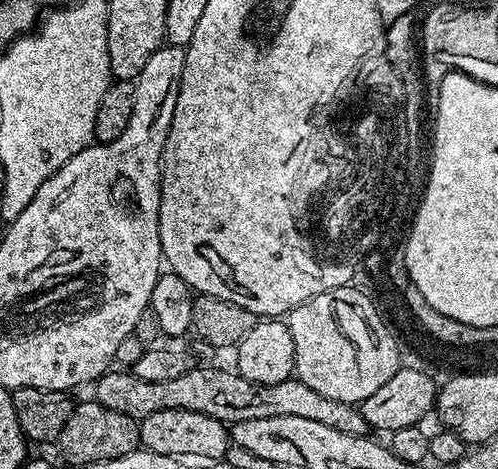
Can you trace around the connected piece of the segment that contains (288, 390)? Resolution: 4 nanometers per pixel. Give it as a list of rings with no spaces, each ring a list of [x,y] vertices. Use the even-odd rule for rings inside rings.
[[[197,364],[176,380],[150,384],[147,380],[139,380],[139,376],[128,369],[113,368],[97,379],[95,400],[107,408],[115,408],[115,412],[123,412],[138,420],[160,410],[203,412],[203,416],[211,416],[226,424],[243,420],[268,420],[271,416],[300,416],[303,420],[319,420],[319,424],[327,424],[327,428],[335,428],[335,432],[362,436],[370,433],[371,427],[354,403],[322,396],[307,388],[307,384],[295,376],[279,380],[279,384],[255,384],[242,374],[229,370]]]

